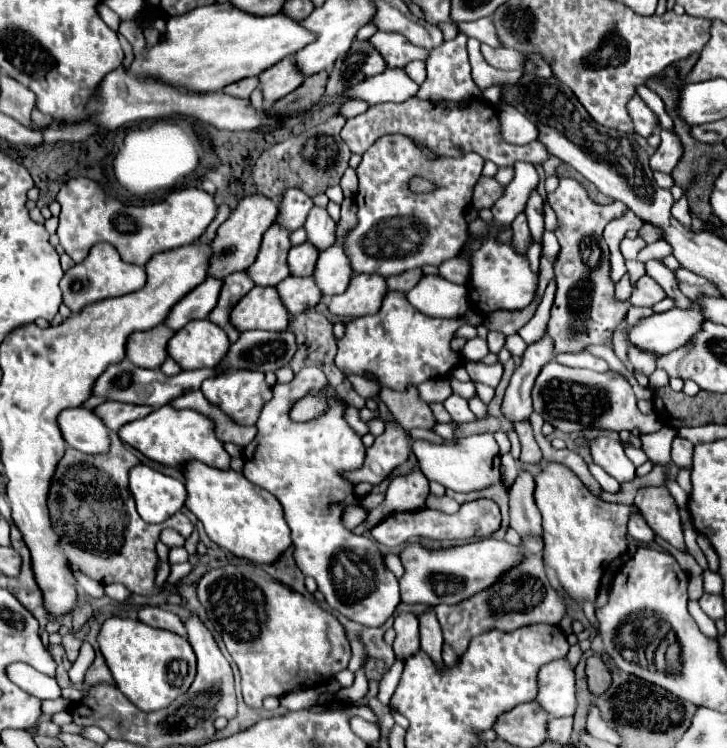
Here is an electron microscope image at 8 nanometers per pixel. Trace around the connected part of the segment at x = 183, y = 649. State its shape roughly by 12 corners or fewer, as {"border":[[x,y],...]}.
{"border":[[110,616],[100,650],[140,710],[170,706],[194,682],[184,636]]}

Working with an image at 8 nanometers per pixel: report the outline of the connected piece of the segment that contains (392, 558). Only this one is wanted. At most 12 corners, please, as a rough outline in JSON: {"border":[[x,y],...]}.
{"border":[[385,554],[384,564],[400,579],[405,570],[398,556]]}

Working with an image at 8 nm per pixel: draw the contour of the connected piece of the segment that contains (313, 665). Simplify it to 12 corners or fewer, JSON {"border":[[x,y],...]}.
{"border":[[228,564],[198,600],[262,708],[338,674],[350,644],[336,616]]}

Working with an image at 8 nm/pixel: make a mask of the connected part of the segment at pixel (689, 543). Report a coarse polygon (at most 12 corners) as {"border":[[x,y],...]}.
{"border":[[691,519],[682,524],[688,552],[699,566],[708,569],[707,560],[697,544],[698,532]]}

